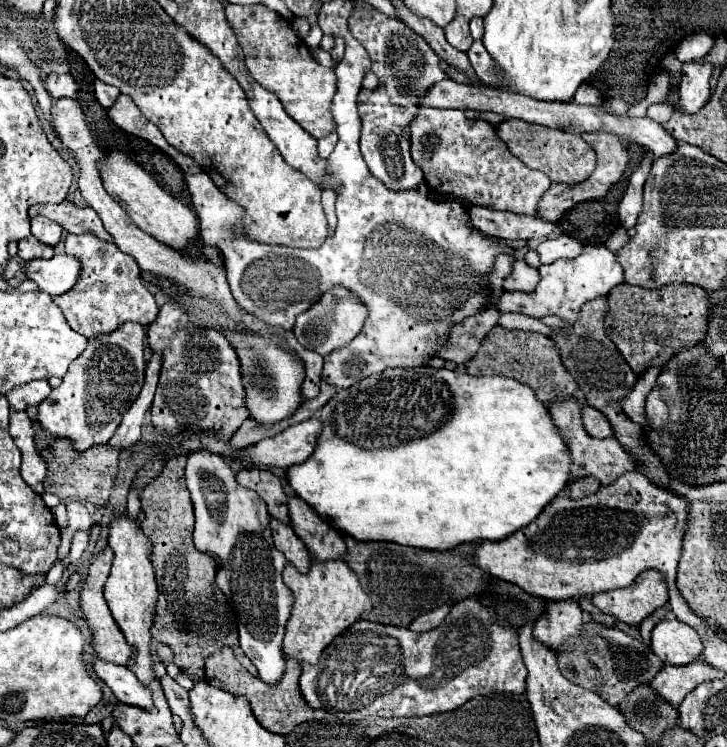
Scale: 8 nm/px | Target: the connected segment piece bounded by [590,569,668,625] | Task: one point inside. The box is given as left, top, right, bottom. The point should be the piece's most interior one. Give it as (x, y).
(630, 605)

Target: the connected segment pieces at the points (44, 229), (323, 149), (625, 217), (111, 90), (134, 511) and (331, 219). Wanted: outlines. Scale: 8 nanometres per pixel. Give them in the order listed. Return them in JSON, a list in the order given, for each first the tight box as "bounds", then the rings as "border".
[{"bounds":[30,215,62,247],"border":[[[40,215],[32,217],[30,221],[32,221],[32,235],[36,239],[40,239],[42,243],[46,243],[50,247],[58,245],[58,241],[62,237],[62,227],[58,223],[54,223],[54,221],[46,219],[46,217],[40,217]]]},{"bounds":[318,133,337,159],"border":[[[330,133],[330,135],[326,135],[326,137],[320,139],[320,141],[318,141],[318,155],[320,155],[322,159],[326,159],[326,157],[332,153],[332,149],[334,149],[337,141],[337,133]]]},{"bounds":[618,152,654,229],"border":[[[651,152],[646,153],[645,163],[640,165],[632,177],[630,177],[630,183],[628,183],[628,189],[622,197],[622,203],[618,207],[618,215],[620,215],[620,221],[626,229],[634,227],[636,221],[638,221],[638,215],[640,215],[640,209],[642,209],[642,199],[644,199],[644,183],[648,179],[648,173],[650,173],[650,165],[654,161],[654,155]]]},{"bounds":[96,81,120,107],"border":[[[96,81],[96,99],[102,107],[112,107],[116,103],[116,97],[120,95],[120,91],[114,85],[106,85],[102,81]]]},{"bounds":[126,488,141,519],"border":[[[130,488],[130,492],[127,496],[126,515],[137,519],[139,512],[141,511],[141,503],[137,497],[135,488]]]},{"bounds":[322,189,336,229],"border":[[[324,189],[324,193],[322,193],[322,205],[324,205],[326,217],[328,217],[328,225],[330,225],[330,229],[334,229],[334,227],[336,227],[334,203],[336,203],[336,193],[334,193],[332,189]]]}]

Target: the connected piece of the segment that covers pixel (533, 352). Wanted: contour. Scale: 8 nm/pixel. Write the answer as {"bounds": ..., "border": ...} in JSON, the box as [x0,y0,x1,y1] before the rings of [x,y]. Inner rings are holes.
{"bounds":[466,325,576,407],"border":[[[500,325],[492,327],[492,331],[484,337],[480,343],[480,349],[474,357],[470,357],[466,363],[468,375],[494,375],[502,373],[506,377],[512,377],[516,381],[522,381],[530,385],[536,393],[536,397],[548,407],[554,399],[562,399],[576,391],[576,381],[572,375],[564,369],[560,361],[560,353],[556,345],[542,333],[532,331],[520,331],[520,329],[504,329]]]}

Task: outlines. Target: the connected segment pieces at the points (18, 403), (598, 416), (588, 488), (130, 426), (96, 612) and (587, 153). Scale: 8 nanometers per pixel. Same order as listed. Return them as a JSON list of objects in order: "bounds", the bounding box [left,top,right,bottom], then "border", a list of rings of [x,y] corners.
[{"bounds":[6,379,50,411],"border":[[[38,379],[38,381],[30,381],[28,385],[18,385],[16,389],[12,389],[12,393],[6,395],[10,409],[12,411],[26,411],[26,407],[30,405],[40,405],[48,395],[50,395],[50,385],[46,379]]]},{"bounds":[584,405,614,439],"border":[[[586,405],[584,407],[584,427],[592,437],[604,439],[604,437],[614,437],[614,431],[608,423],[608,419],[604,417],[604,413],[600,413],[598,409]]]},{"bounds":[570,477,600,499],"border":[[[580,477],[580,479],[574,479],[572,485],[570,485],[570,497],[572,499],[578,499],[578,497],[584,497],[588,493],[596,493],[600,487],[600,481],[596,481],[594,477]]]},{"bounds":[108,355,160,449],"border":[[[152,355],[150,363],[146,365],[146,381],[144,381],[144,387],[142,387],[138,399],[126,411],[120,427],[116,429],[112,439],[108,441],[108,443],[112,443],[112,447],[126,449],[140,439],[140,425],[142,425],[144,413],[152,405],[152,397],[154,397],[154,391],[158,385],[158,373],[160,373],[160,355]]]},{"bounds":[80,547,132,665],"border":[[[106,547],[102,551],[102,555],[96,557],[92,561],[90,569],[88,569],[88,577],[86,577],[86,581],[82,583],[82,589],[80,589],[80,607],[82,607],[82,617],[92,627],[92,633],[94,633],[94,651],[96,651],[98,659],[110,661],[110,663],[116,663],[116,665],[128,665],[128,661],[132,657],[132,647],[124,639],[124,633],[120,633],[120,627],[116,625],[114,617],[110,615],[110,609],[108,609],[108,605],[104,601],[104,595],[102,595],[104,583],[106,583],[108,573],[110,573],[110,565],[112,565],[112,551],[110,551],[110,547]]]},{"bounds":[496,119,596,185],"border":[[[508,119],[496,127],[498,137],[508,145],[514,157],[524,161],[530,169],[544,171],[552,183],[564,183],[564,185],[576,185],[580,181],[586,181],[586,177],[592,175],[596,167],[596,153],[594,149],[578,135],[564,133],[560,129],[550,129],[534,123],[526,123],[522,119]]]}]

